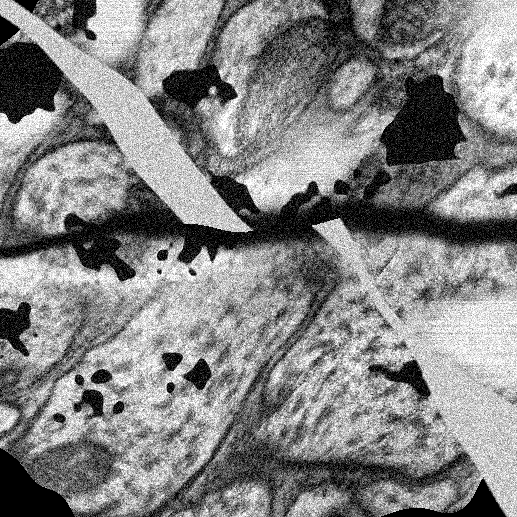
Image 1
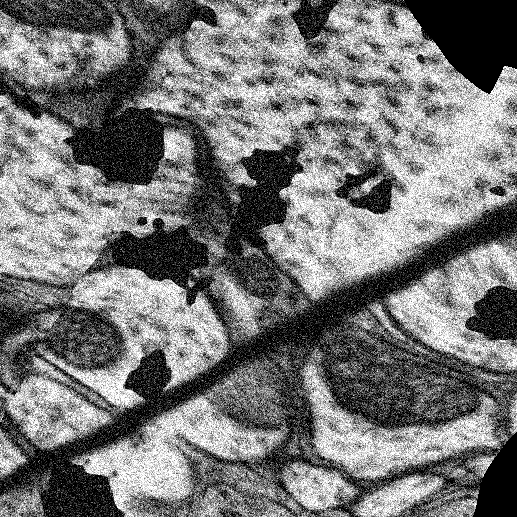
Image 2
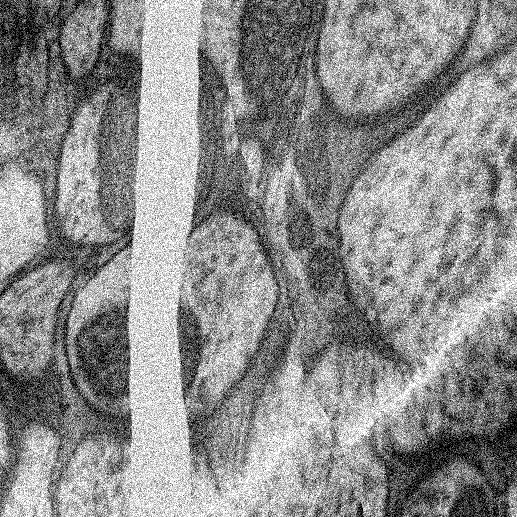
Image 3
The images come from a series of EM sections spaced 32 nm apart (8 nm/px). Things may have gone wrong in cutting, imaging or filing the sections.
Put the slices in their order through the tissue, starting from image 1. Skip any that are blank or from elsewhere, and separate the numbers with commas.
1, 2, 3

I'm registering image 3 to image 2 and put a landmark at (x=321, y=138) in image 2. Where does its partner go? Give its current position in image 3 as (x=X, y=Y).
(x=461, y=277)

